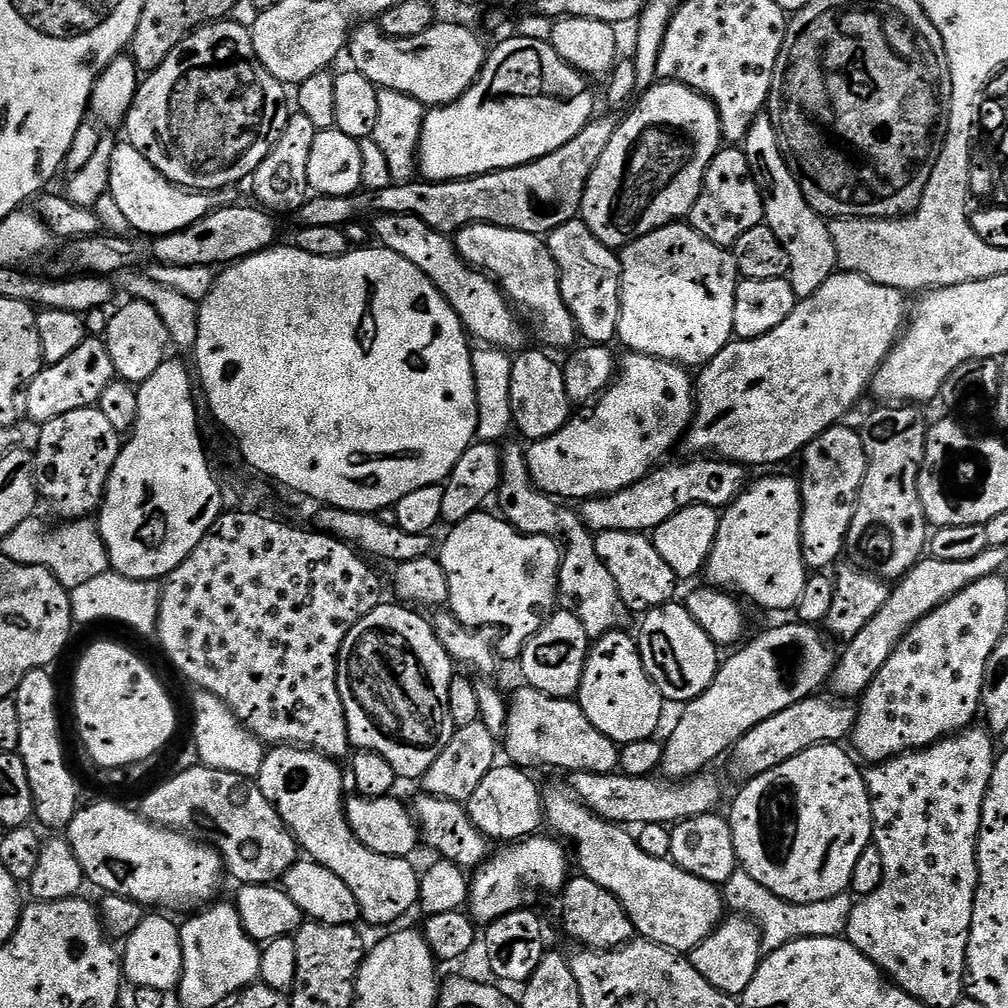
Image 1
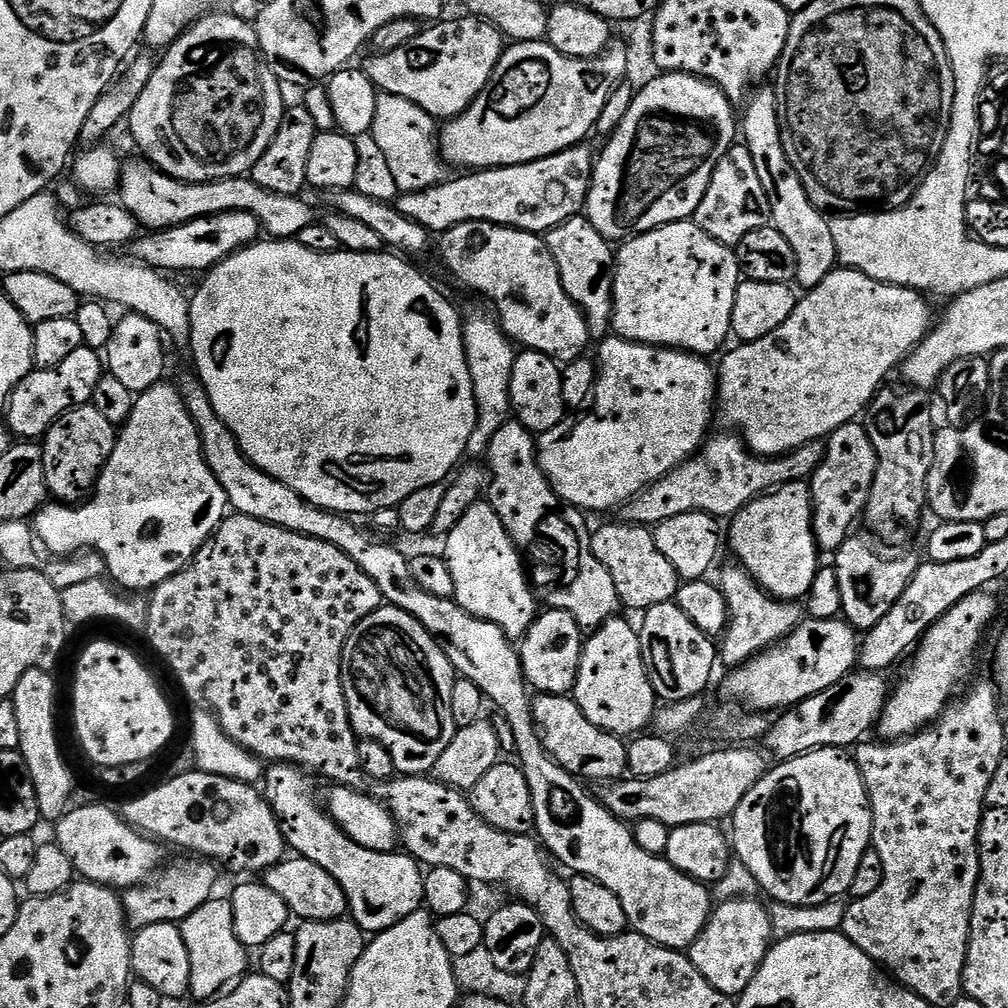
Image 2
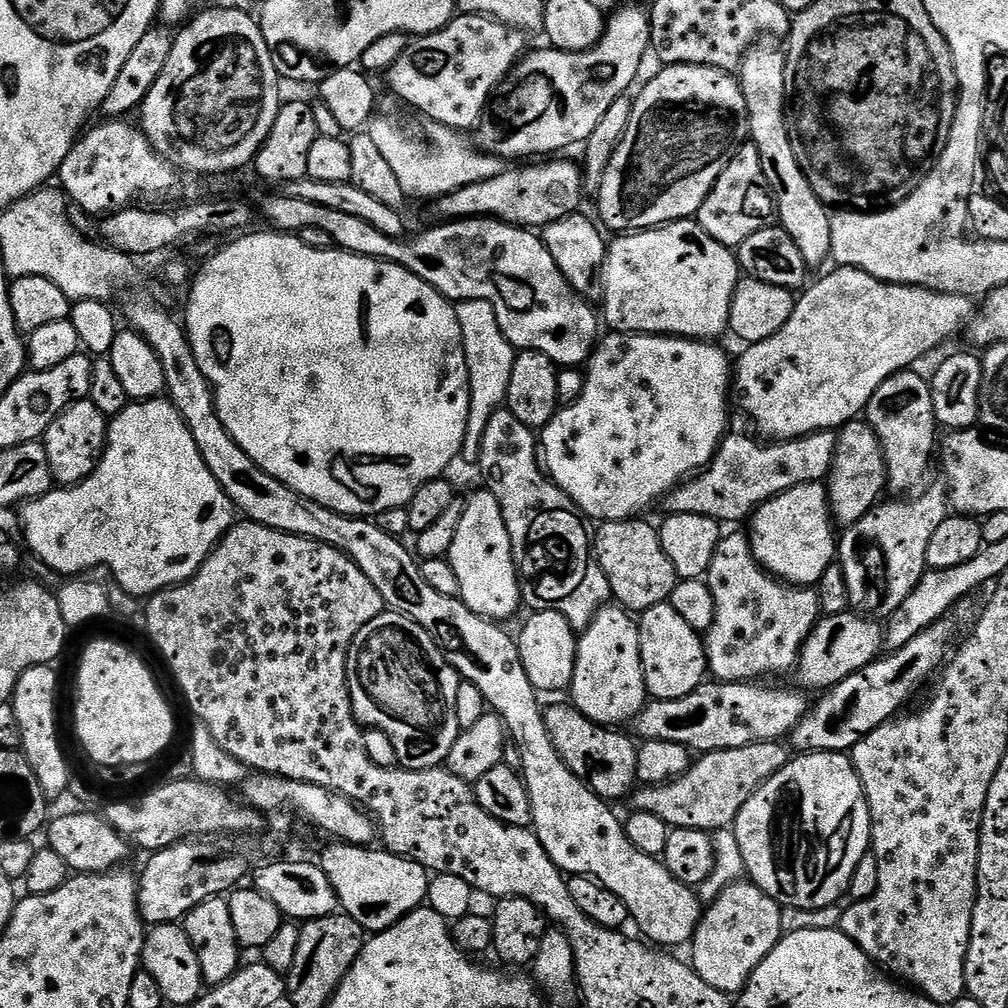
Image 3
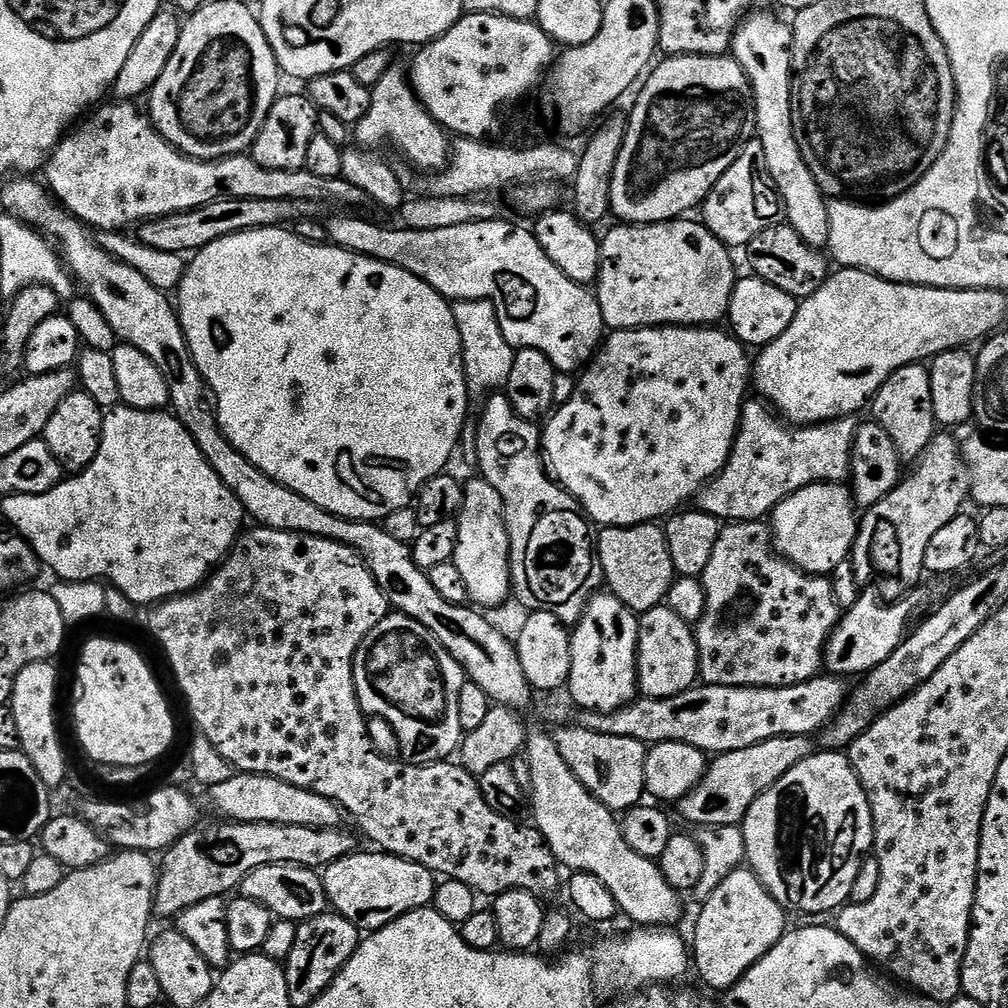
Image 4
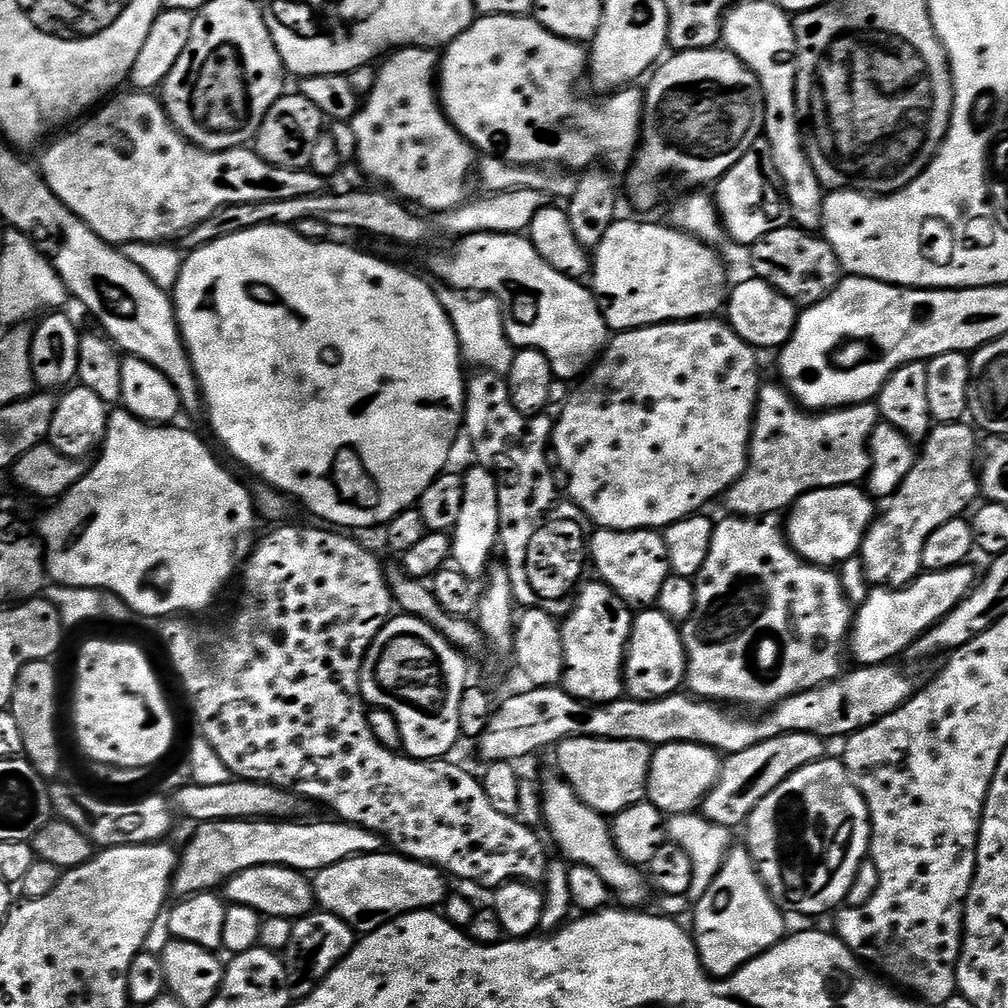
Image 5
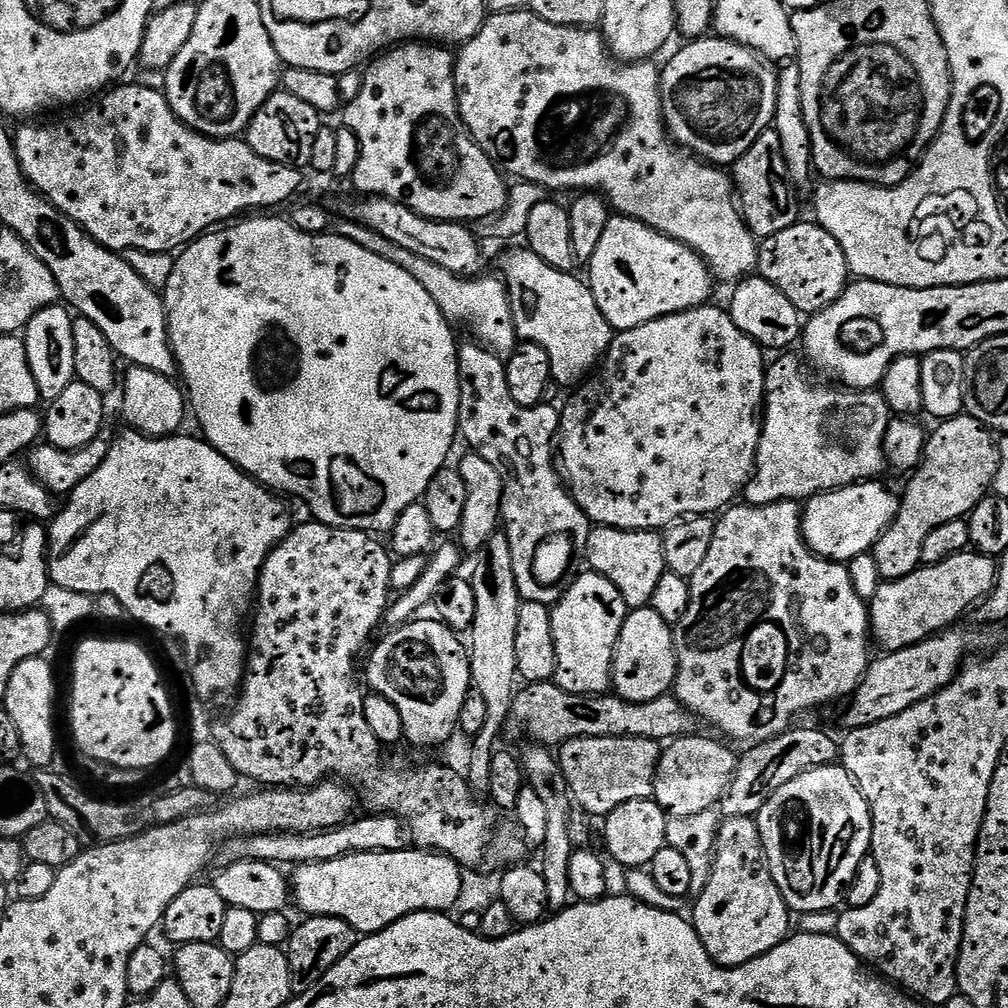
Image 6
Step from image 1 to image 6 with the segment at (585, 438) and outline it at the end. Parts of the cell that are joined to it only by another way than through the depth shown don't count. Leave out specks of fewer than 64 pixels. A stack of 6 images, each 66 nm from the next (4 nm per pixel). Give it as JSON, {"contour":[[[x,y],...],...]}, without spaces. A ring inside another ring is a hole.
{"contour":[[[712,307],[692,308],[688,312],[663,316],[654,322],[646,322],[625,332],[616,332],[608,348],[608,354],[599,365],[598,371],[573,391],[577,392],[569,398],[568,405],[563,405],[558,433],[558,456],[559,459],[560,456],[564,459],[563,471],[566,473],[572,497],[580,505],[580,509],[588,515],[593,525],[605,528],[629,528],[638,532],[664,530],[685,518],[708,518],[713,514],[723,513],[743,493],[744,485],[756,471],[756,455],[760,446],[766,395],[764,391],[766,352],[745,332],[738,330],[738,326],[734,326],[731,315],[725,309],[723,312],[720,308]]]}

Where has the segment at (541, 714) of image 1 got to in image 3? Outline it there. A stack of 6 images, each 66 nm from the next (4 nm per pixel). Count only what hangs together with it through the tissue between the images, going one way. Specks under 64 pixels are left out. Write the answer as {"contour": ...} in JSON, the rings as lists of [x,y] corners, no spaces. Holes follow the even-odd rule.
{"contour":[[[567,703],[544,708],[546,730],[554,742],[556,752],[562,762],[600,797],[601,800],[615,802],[633,791],[636,779],[636,749],[631,735],[623,736],[623,731],[613,730],[603,724],[587,720],[574,706]]]}

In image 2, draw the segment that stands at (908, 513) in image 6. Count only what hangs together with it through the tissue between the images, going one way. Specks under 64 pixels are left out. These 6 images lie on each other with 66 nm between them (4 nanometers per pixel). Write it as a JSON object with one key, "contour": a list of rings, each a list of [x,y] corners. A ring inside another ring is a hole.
{"contour":[[[857,534],[849,535],[841,548],[834,553],[834,567],[838,574],[838,590],[842,592],[840,611],[843,619],[857,633],[869,632],[886,614],[890,614],[890,606],[902,598],[906,586],[914,578],[918,560],[912,556],[900,556],[897,560],[887,560],[872,549],[868,540],[863,540]]]}

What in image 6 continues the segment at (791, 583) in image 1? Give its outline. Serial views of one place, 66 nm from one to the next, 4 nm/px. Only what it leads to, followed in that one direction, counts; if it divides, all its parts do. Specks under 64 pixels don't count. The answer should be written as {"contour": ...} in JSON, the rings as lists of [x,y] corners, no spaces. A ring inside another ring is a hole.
{"contour":[[[865,480],[851,484],[845,488],[836,488],[832,492],[821,492],[803,505],[804,509],[804,541],[808,547],[825,560],[847,562],[858,558],[863,552],[871,552],[876,547],[878,538],[894,522],[900,513],[900,501],[897,493],[892,493],[886,485],[876,480]]]}

